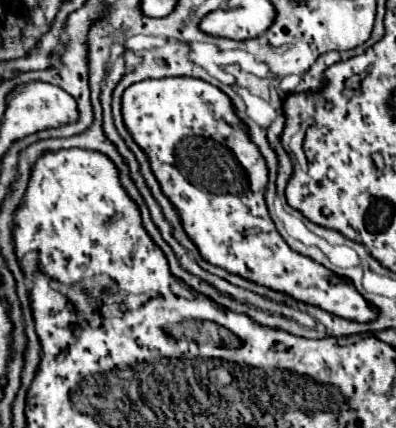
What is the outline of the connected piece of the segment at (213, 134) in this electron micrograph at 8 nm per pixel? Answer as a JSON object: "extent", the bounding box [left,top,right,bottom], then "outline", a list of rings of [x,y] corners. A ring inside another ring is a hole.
{"extent":[122,77,378,323],"outline":[[[192,77],[146,79],[130,85],[124,91],[122,115],[128,131],[134,135],[134,141],[148,153],[152,171],[160,181],[162,191],[178,209],[186,233],[196,243],[206,261],[270,289],[284,291],[298,301],[316,305],[348,321],[370,323],[378,317],[378,309],[370,305],[350,281],[332,273],[314,259],[292,251],[274,229],[264,197],[268,185],[266,161],[250,139],[246,125],[238,119],[232,99],[224,91],[210,85],[208,81]]]}

